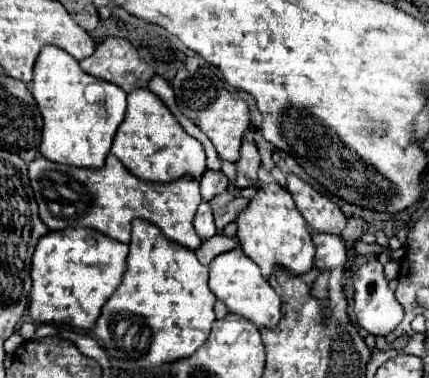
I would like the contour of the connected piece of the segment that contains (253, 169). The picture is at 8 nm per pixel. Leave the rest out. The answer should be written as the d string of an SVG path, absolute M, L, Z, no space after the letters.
M244 138L240 148L240 160L236 162L236 186L256 186L260 168L260 154L254 140Z

